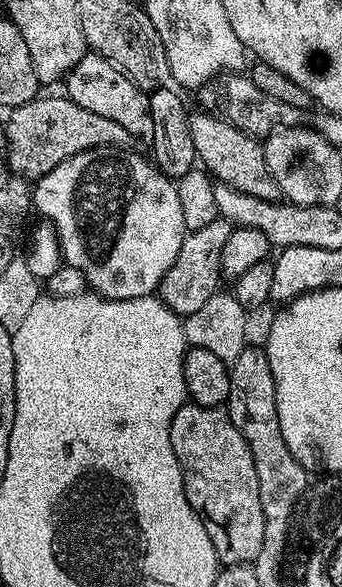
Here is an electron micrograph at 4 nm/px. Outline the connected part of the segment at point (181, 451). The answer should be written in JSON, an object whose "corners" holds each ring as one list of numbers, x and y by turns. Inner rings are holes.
{"corners":[[187,402,176,410,170,427,172,450,178,459,184,482,184,494,198,512,212,538,212,550,216,550,219,565,250,564,258,559,260,546,264,546,264,510,260,506,260,482,256,478,256,462,252,462,252,450,244,442,244,434,236,430,229,411,219,406,209,408]]}

